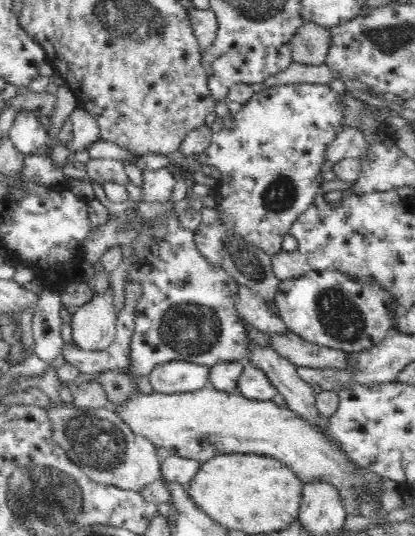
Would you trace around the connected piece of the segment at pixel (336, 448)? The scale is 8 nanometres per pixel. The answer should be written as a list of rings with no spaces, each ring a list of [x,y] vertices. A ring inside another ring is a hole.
[[[204,387],[197,391],[188,391],[188,392],[173,392],[173,393],[163,393],[158,391],[150,392],[150,394],[144,394],[144,392],[134,391],[130,393],[121,403],[111,406],[109,402],[109,408],[112,409],[113,414],[117,416],[130,430],[137,434],[138,436],[143,436],[146,440],[149,440],[157,448],[162,455],[178,455],[182,458],[196,460],[199,463],[204,462],[205,460],[210,460],[210,457],[221,455],[222,453],[226,454],[250,454],[250,455],[262,455],[269,456],[270,458],[281,462],[284,466],[290,468],[292,472],[298,477],[298,480],[303,484],[310,484],[310,482],[325,482],[336,488],[336,493],[342,501],[343,510],[346,511],[347,516],[362,516],[362,514],[369,513],[366,506],[367,497],[370,497],[371,504],[381,503],[382,496],[384,496],[384,490],[378,488],[378,486],[372,486],[364,473],[366,470],[362,468],[358,463],[355,463],[344,453],[344,449],[339,445],[339,443],[332,439],[328,433],[322,431],[320,425],[314,425],[312,421],[304,419],[302,415],[298,415],[297,412],[294,412],[290,407],[281,408],[276,405],[272,399],[270,400],[250,400],[245,396],[242,396],[240,393],[226,392],[222,389],[214,389],[212,387]]]

